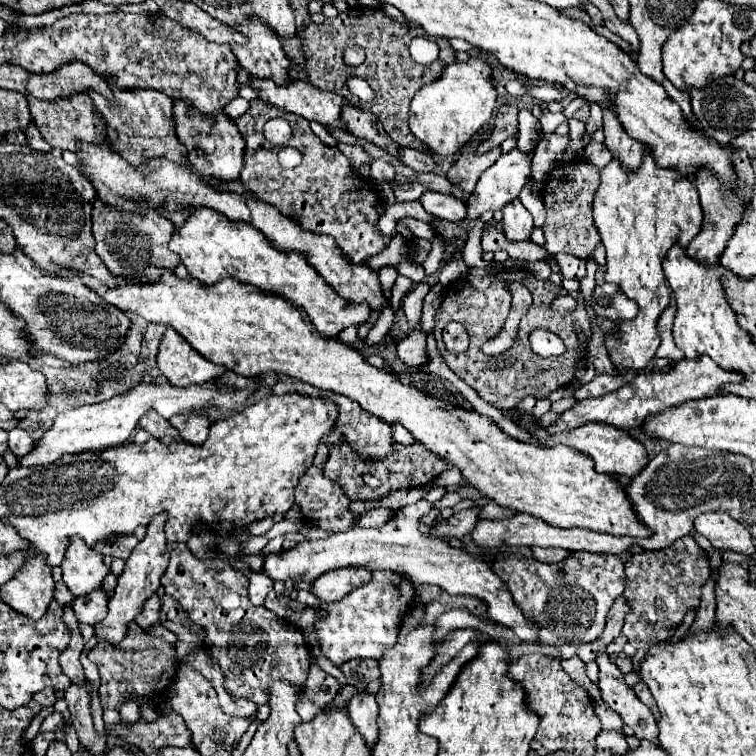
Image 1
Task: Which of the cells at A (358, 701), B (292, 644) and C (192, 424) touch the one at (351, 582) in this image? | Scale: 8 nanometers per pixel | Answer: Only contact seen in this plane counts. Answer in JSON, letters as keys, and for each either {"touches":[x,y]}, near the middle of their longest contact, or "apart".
{"A":"apart","B":"apart","C":"apart"}

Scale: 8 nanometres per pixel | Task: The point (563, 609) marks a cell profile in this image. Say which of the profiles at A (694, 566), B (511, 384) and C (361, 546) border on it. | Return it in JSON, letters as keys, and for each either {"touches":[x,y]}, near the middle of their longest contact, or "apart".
{"A":{"touches":[625,579]},"B":"apart","C":{"touches":[515,601]}}

